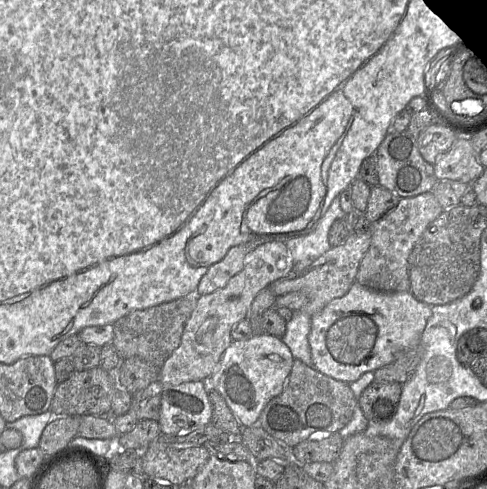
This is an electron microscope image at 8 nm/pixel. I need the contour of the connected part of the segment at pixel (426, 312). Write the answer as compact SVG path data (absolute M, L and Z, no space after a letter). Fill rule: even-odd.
M354 282L349 292L329 302L322 311L311 316L308 336L314 368L335 380L351 383L366 372L374 372L409 350L418 349L422 334L432 315L432 306L418 301L410 291L379 292Z

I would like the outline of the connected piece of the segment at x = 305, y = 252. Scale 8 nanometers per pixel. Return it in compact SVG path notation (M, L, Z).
M337 196L311 233L277 241L285 242L294 264L305 259L314 261L331 248L328 241L329 229L333 222L343 219L345 215L346 213L340 206L339 196Z

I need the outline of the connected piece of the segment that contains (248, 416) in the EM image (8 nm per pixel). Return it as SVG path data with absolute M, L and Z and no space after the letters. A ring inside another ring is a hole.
M266 333L248 340L232 341L225 350L209 385L223 397L242 428L258 424L264 407L284 389L293 365L293 355L280 337Z

